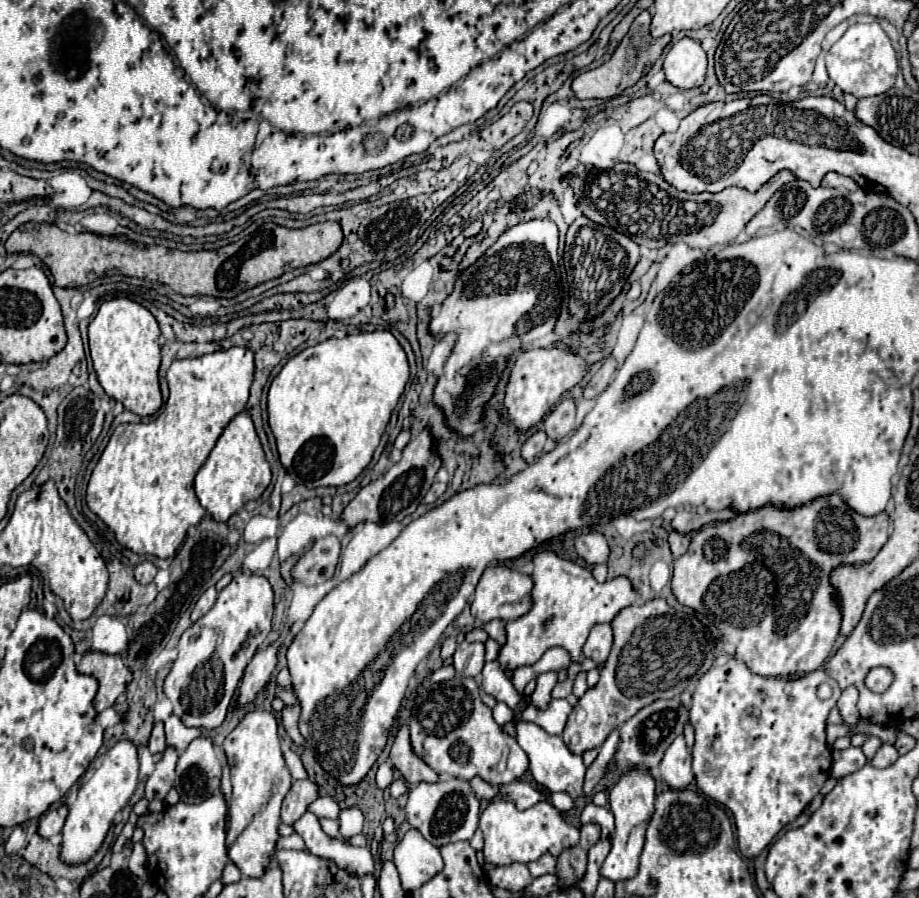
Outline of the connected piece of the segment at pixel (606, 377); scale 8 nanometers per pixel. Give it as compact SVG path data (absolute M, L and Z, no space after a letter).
M608 357L602 367L594 373L592 381L588 383L588 387L583 391L583 397L592 399L598 396L598 393L602 393L606 389L606 385L610 383L610 377L612 373L616 371L616 359L614 357Z

